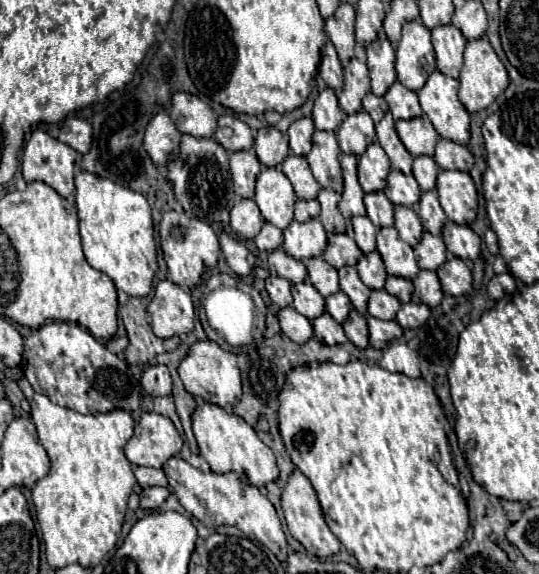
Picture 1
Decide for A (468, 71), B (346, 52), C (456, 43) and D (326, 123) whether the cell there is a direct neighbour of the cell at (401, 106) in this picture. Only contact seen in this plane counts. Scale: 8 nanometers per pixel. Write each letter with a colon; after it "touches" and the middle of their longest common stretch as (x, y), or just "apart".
A: apart
B: apart
C: apart
D: apart

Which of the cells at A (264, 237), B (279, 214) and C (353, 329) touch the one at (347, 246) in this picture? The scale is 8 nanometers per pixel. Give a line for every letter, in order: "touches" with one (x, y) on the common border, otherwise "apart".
A: apart
B: apart
C: apart

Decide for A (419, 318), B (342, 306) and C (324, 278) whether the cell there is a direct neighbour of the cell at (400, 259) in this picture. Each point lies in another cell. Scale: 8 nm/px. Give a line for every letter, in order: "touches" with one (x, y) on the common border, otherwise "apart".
A: apart
B: apart
C: apart

